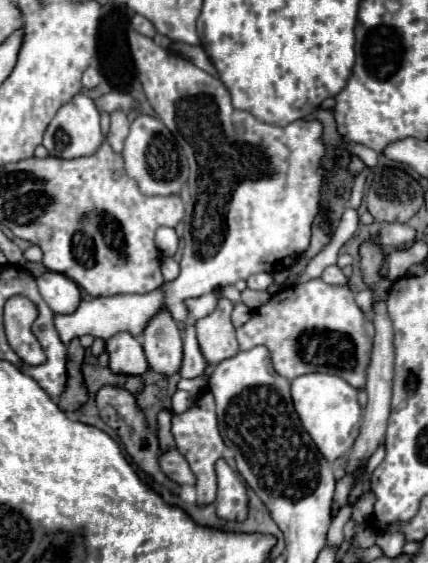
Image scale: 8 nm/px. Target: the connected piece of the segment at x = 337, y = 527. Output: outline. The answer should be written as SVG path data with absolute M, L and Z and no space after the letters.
M343 511L343 513L339 513L337 515L337 519L333 519L333 523L331 523L331 527L329 527L329 545L339 545L341 541L343 541L343 525L345 525L345 521L349 519L349 515Z

